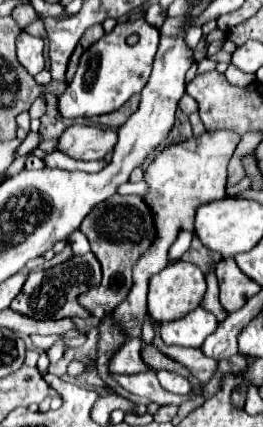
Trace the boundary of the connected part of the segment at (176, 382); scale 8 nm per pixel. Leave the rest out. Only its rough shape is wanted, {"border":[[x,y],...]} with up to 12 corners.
{"border":[[157,371],[161,385],[179,395],[187,395],[193,385],[189,379]]}

